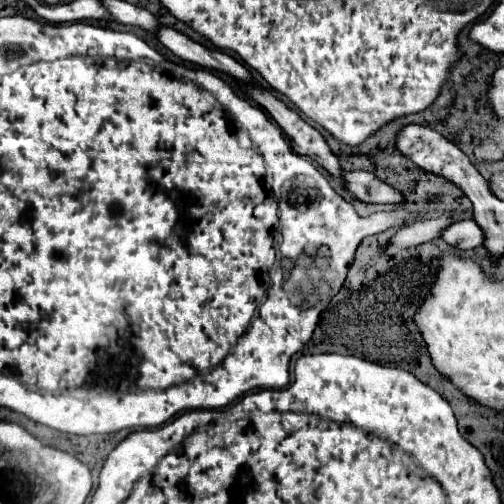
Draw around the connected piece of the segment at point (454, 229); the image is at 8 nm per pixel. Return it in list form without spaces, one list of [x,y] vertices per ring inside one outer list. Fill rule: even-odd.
[[[464,219],[460,223],[450,225],[442,233],[442,239],[452,247],[458,247],[464,251],[464,249],[474,249],[484,245],[484,231],[480,229],[480,225],[476,225],[474,219]]]

